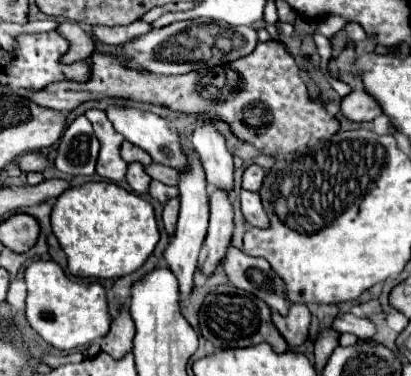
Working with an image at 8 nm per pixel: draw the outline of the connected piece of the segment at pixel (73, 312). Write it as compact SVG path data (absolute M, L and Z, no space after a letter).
M37 261L25 271L27 281L27 319L31 327L55 349L71 351L81 345L89 345L107 335L111 317L107 309L105 289L91 283L77 283L65 277L63 269L55 261Z

